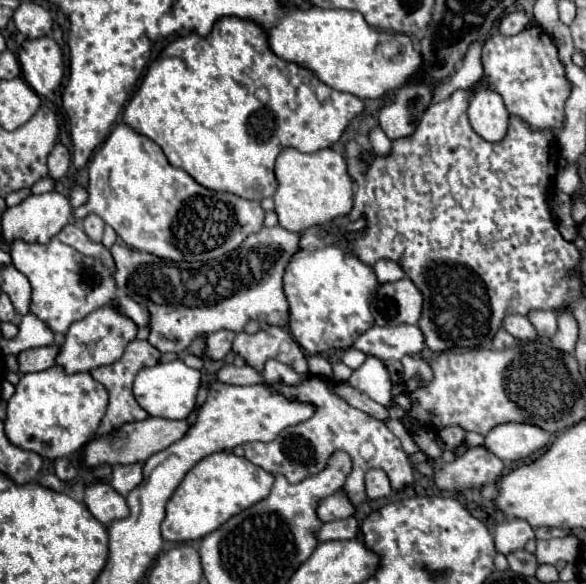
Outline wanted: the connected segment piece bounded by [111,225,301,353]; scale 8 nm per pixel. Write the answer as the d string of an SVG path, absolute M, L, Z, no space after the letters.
M263 227L259 233L249 235L237 251L221 257L217 261L207 263L177 263L169 259L159 259L151 253L135 251L129 247L113 245L111 255L115 259L115 283L117 287L127 293L137 303L143 303L151 311L149 323L149 343L161 353L181 353L189 347L195 337L209 335L213 331L261 331L263 327L287 327L289 323L289 307L287 295L283 295L283 275L291 255L299 251L299 233L287 231L283 227Z

